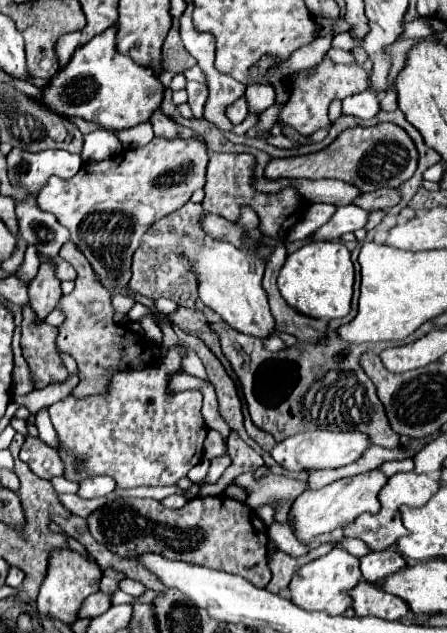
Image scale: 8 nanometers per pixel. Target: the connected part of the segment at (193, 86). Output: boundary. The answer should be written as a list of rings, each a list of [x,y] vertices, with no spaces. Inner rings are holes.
[[[187,81],[185,91],[189,93],[189,105],[191,105],[191,109],[193,109],[193,115],[201,119],[201,117],[203,117],[203,109],[205,109],[205,101],[207,101],[207,95],[209,95],[207,87],[201,85],[201,83],[191,83],[191,81]]]

